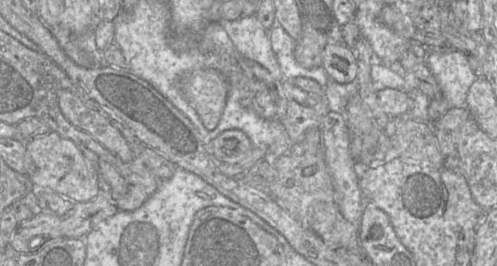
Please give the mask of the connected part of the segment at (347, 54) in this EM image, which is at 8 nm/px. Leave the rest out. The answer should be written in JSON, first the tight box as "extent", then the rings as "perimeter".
{"extent":[322,44,358,84],"perimeter":[[[327,44],[322,52],[322,65],[330,80],[340,84],[357,77],[358,66],[354,53],[344,44]]]}

